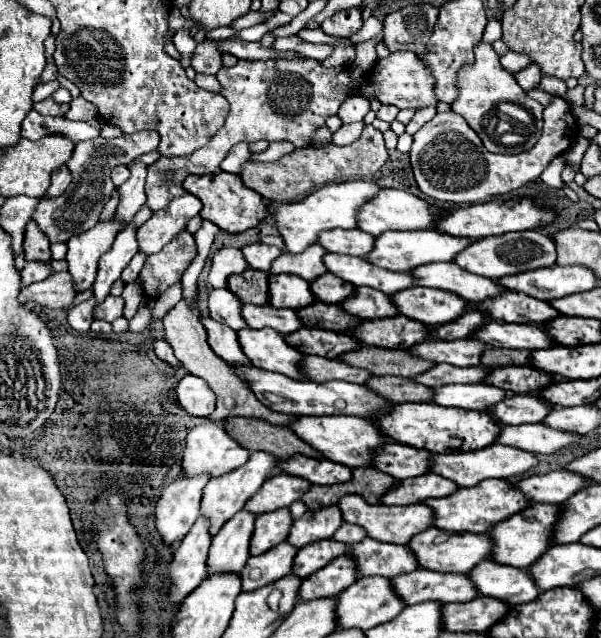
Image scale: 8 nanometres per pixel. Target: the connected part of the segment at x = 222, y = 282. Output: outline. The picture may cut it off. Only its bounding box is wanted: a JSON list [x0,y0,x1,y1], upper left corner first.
[207,247,247,287]

